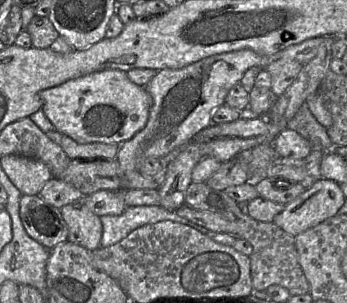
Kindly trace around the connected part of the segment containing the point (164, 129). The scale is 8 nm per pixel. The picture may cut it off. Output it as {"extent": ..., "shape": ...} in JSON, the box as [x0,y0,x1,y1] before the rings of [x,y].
{"extent":[115,37,330,171],"shape":[[[330,37],[309,38],[271,55],[259,54],[245,48],[216,54],[180,69],[157,71],[145,86],[152,101],[148,121],[142,130],[120,144],[115,160],[124,171],[139,170],[140,163],[149,157],[164,160],[171,152],[184,146],[200,131],[212,125],[214,111],[225,104],[229,90],[240,83],[249,68],[266,68],[279,59],[292,59],[306,64],[317,55],[320,45],[328,38]]]}

